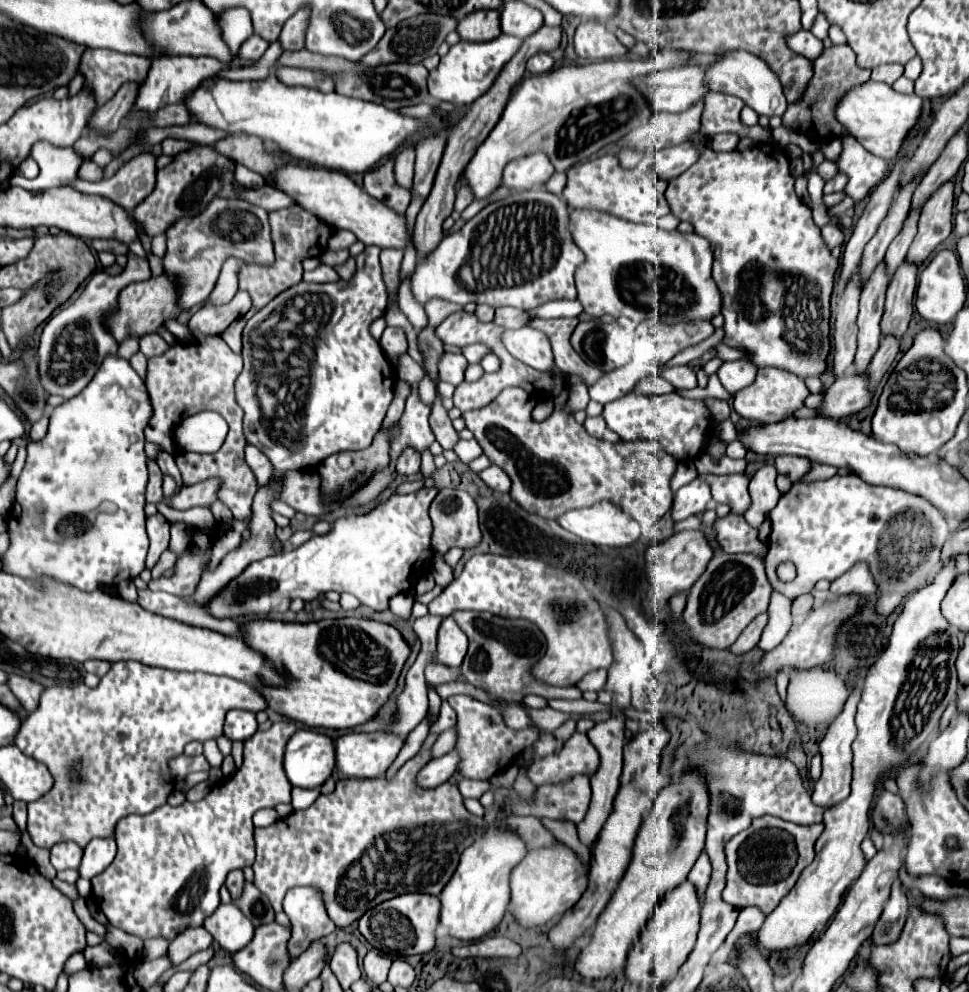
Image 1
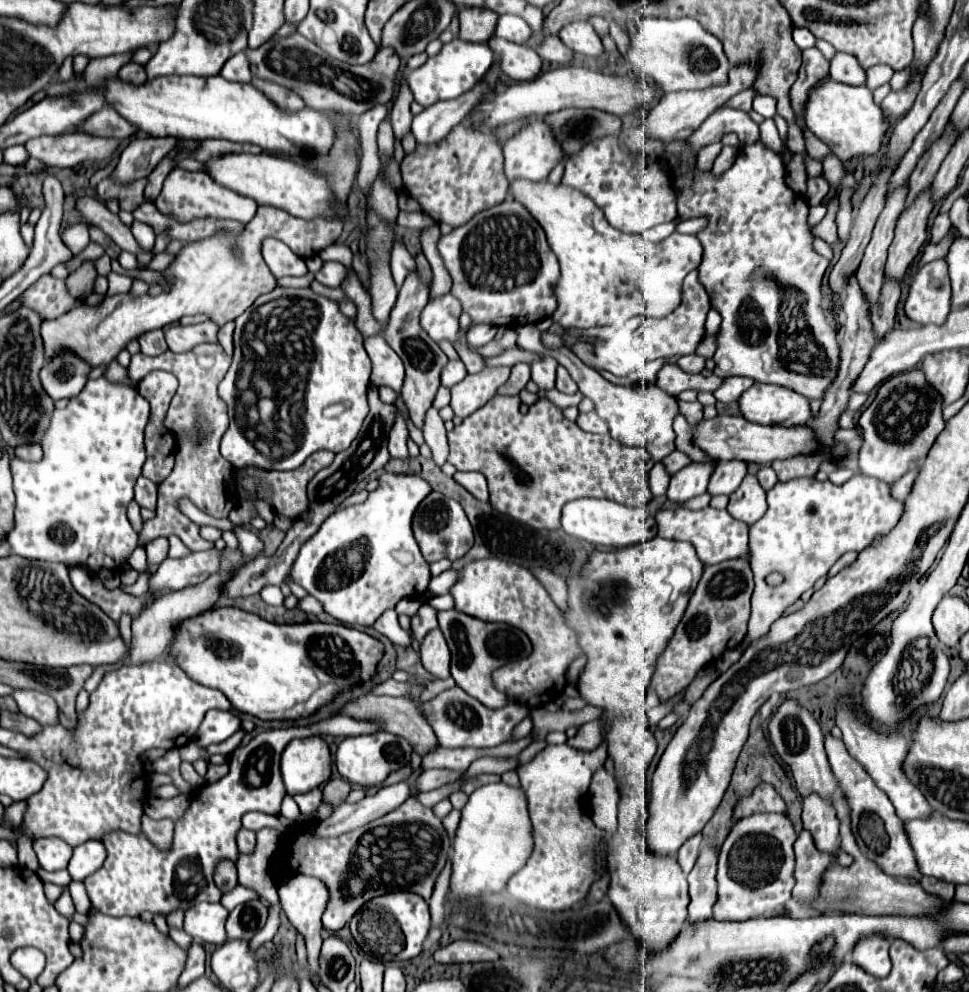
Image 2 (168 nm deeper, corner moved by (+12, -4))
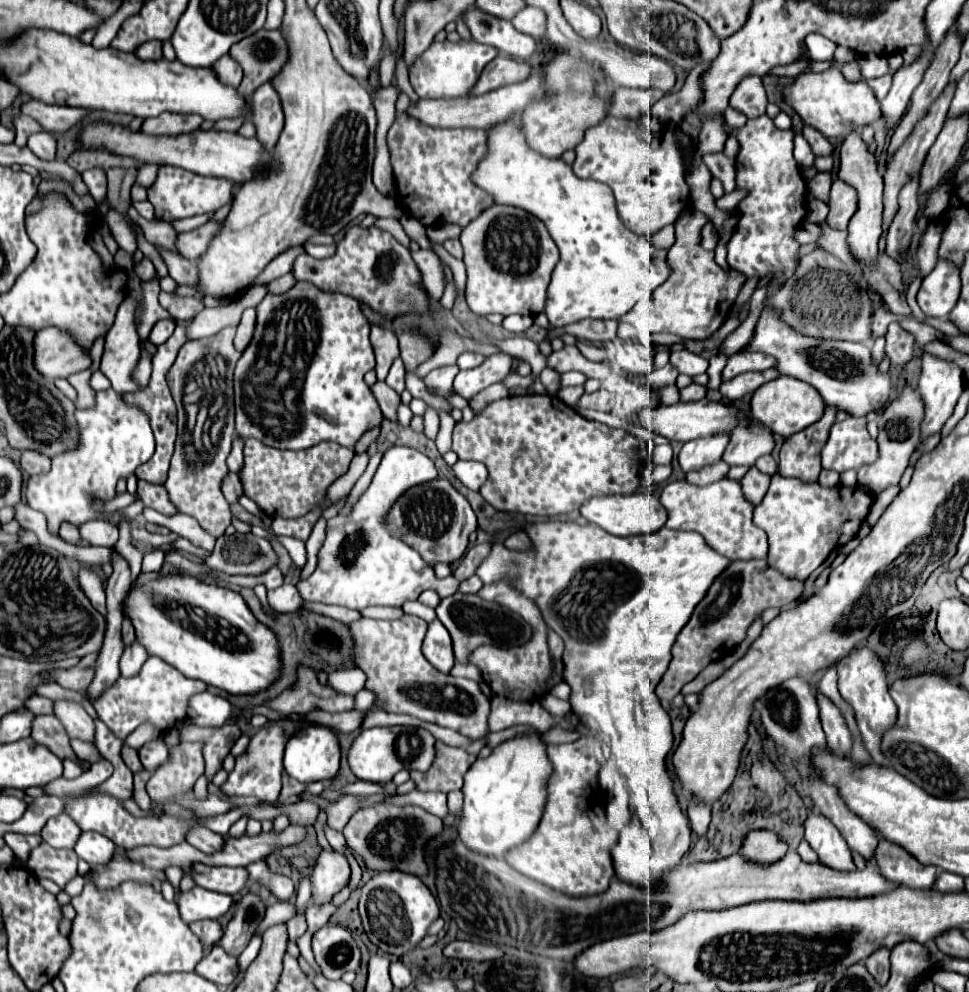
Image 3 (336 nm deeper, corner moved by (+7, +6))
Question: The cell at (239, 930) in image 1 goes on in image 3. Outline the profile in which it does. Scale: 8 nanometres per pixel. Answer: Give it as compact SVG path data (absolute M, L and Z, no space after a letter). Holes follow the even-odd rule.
M193 887L191 891L181 891L177 897L179 913L185 923L201 921L201 919L219 919L231 907L231 897L225 893L213 893L201 887Z

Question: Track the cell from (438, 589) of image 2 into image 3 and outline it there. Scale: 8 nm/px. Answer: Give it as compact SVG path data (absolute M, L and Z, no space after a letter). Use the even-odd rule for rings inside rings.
M553 519L553 521L543 521L543 523L531 523L531 525L525 527L525 531L527 531L527 535L531 539L531 549L529 551L511 551L503 543L497 543L497 545L493 545L491 553L487 555L487 559L479 565L477 575L481 577L481 581L485 585L487 583L497 583L501 579L507 579L519 593L523 593L527 599L531 599L539 607L539 611L541 611L543 621L547 623L547 627L553 629L563 639L563 643L565 643L565 651L563 651L563 667L565 667L563 669L563 679L571 687L571 697L569 697L571 711L595 735L595 739L601 741L601 749L603 749L607 765L619 771L619 775L629 785L629 793L631 793L631 807L633 807L631 821L627 825L625 835L611 849L617 877L623 879L623 881L629 881L633 885L639 885L639 887L647 887L647 889L657 887L657 885L661 885L663 873L667 869L679 865L679 861L683 859L683 855L689 851L689 847L691 847L691 829L689 829L689 821L687 821L687 817L685 817L685 813L683 813L683 809L679 805L679 799L675 795L673 777L667 771L667 755L669 755L669 751L673 747L673 731L671 731L671 717L661 707L661 703L659 703L659 699L655 695L655 687L657 687L657 683L661 681L661 677L667 671L667 665L671 661L671 647L673 647L679 631L689 621L689 617L691 617L693 609L697 607L697 603L709 591L709 585L713 585L713 581L717 579L717 575L721 575L721 571L725 571L731 561L727 557L721 557L719 553L713 553L713 549L709 549L709 545L705 543L705 539L701 535L697 535L693 531L671 531L667 527L655 531L651 535L617 537L617 535L611 535L611 533L603 531L597 525L591 525L591 523L577 525L575 521L557 521L557 519Z

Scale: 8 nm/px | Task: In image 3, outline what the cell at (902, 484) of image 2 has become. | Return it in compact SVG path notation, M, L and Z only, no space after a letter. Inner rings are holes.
M899 485L889 486L877 498L875 498L866 518L870 527L873 527L873 525L877 523L879 517L881 517L886 507L888 507L891 501L893 501L893 499L899 494L900 490Z

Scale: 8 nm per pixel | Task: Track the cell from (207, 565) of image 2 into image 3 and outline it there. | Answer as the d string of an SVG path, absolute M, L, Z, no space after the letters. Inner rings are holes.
M235 533L233 537L227 537L227 535L219 537L217 545L213 549L213 555L209 559L205 559L205 563L227 575L261 575L261 573L267 573L269 569L273 569L279 563L279 557L267 539L257 537L253 533L245 533L245 535Z

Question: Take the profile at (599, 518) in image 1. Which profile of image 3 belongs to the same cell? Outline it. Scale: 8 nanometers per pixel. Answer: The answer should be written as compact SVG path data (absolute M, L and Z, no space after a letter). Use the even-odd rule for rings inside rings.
M633 493L633 495L607 495L607 497L593 497L581 507L581 515L603 527L607 533L613 535L645 535L659 531L667 521L667 509L653 493Z

